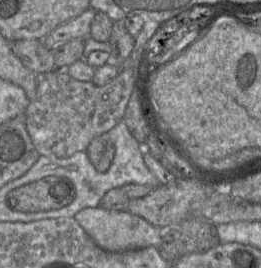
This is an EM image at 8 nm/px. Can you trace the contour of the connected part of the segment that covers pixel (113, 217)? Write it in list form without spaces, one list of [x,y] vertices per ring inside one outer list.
[[[101,207],[85,208],[79,211],[74,219],[101,249],[108,252],[138,250],[146,247],[159,247],[162,229],[153,226],[145,219],[126,210],[115,211]]]

